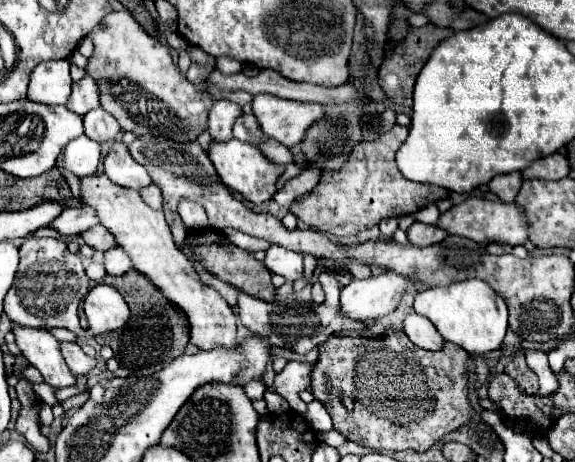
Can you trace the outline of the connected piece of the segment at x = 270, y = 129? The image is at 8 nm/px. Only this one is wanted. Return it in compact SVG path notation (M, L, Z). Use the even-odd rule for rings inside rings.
M272 94L254 96L252 112L260 130L286 148L296 146L304 138L306 130L324 116L320 104L284 100Z

